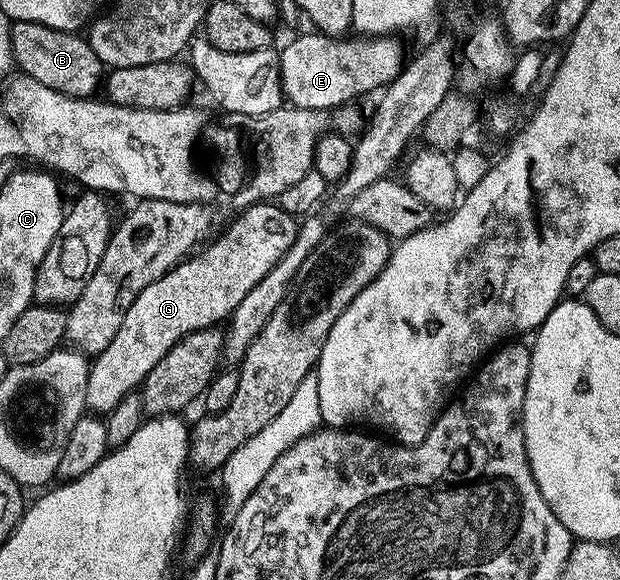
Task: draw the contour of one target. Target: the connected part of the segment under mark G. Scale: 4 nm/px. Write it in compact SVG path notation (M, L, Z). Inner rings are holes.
M279 203L252 204L237 216L220 240L205 252L197 251L181 260L134 298L122 326L118 326L118 334L106 350L94 357L88 369L86 405L93 413L110 413L126 394L137 391L146 374L186 334L227 321L242 298L283 258L296 236L294 217L280 209Z

